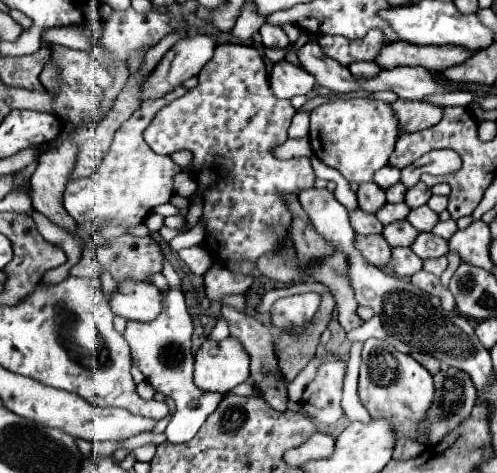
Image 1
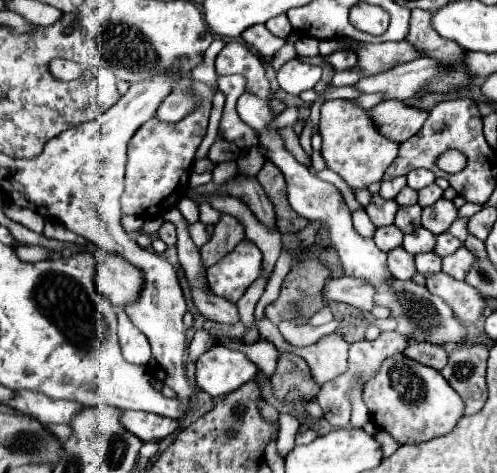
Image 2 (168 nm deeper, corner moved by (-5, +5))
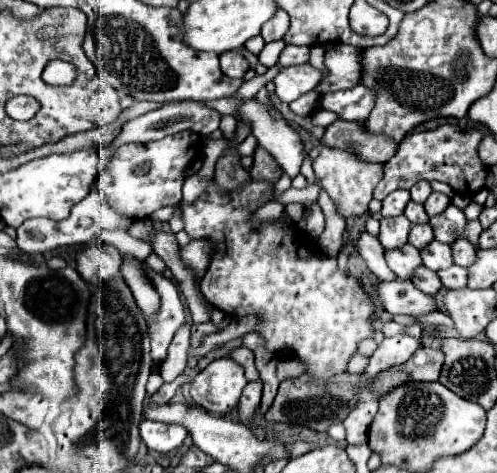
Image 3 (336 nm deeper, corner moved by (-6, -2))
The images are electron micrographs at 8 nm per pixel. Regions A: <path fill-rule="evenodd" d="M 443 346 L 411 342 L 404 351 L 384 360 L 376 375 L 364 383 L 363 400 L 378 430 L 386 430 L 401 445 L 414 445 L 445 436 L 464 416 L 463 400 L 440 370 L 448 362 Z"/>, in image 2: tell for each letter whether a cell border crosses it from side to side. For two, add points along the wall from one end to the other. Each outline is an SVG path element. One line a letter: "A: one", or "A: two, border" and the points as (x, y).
A: two, border (404, 351), (410, 358), (434, 367), (439, 371)

